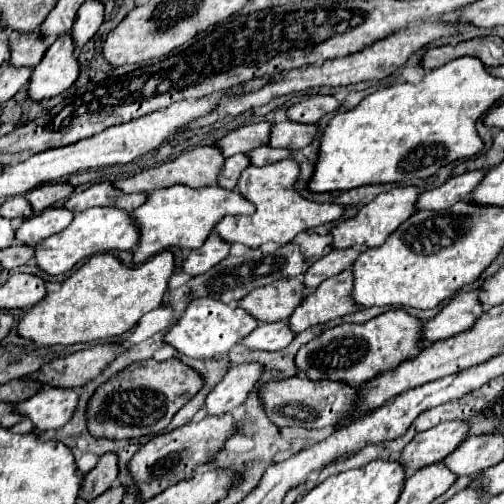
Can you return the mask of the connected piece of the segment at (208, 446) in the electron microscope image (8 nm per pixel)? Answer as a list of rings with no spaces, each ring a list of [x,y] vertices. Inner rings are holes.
[[[228,412],[224,416],[204,416],[202,420],[186,422],[166,434],[158,434],[152,440],[148,440],[130,460],[130,472],[134,474],[134,480],[140,488],[140,498],[150,500],[156,494],[164,492],[168,486],[186,480],[196,468],[212,462],[218,452],[224,448],[230,434],[238,430],[238,424],[234,416]]]

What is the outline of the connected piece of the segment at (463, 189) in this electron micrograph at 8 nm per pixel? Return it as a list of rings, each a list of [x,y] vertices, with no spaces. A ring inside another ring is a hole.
[[[472,170],[472,172],[464,172],[460,176],[452,176],[448,182],[444,182],[442,186],[434,188],[434,190],[426,190],[418,202],[416,202],[416,210],[444,210],[460,200],[466,200],[468,194],[472,194],[472,190],[476,190],[480,178],[484,178],[488,170]]]

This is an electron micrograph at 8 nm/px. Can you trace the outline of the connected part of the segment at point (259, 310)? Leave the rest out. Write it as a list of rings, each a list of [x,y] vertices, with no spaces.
[[[282,278],[252,290],[244,300],[240,300],[240,308],[260,322],[288,320],[288,314],[292,314],[300,304],[300,298],[304,298],[304,288],[306,286],[298,278]]]

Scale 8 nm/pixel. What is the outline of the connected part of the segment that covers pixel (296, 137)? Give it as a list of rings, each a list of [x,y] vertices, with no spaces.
[[[280,120],[274,122],[272,126],[272,136],[270,136],[270,146],[278,148],[306,148],[318,132],[318,126],[314,124],[300,124],[292,120]]]

